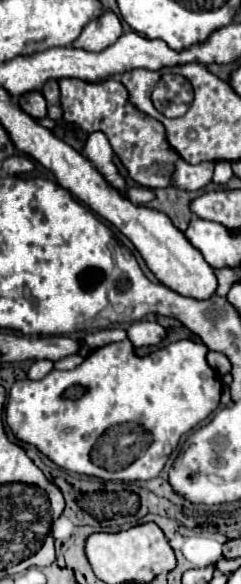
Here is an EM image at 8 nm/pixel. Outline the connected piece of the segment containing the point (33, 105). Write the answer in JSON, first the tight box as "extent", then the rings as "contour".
{"extent":[18,92,46,118],"contour":[[[26,92],[20,96],[18,104],[32,118],[44,118],[46,116],[46,100],[44,100],[42,92]]]}

